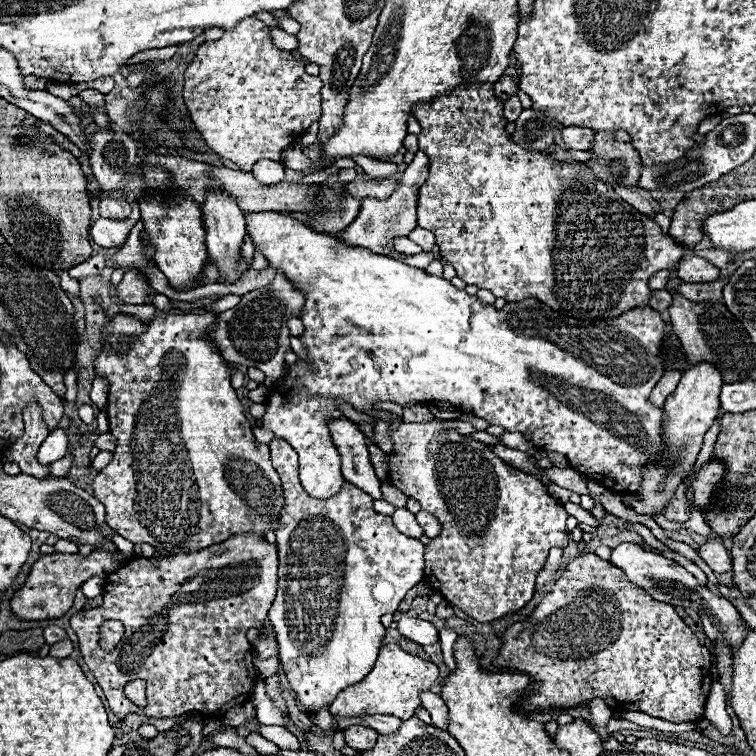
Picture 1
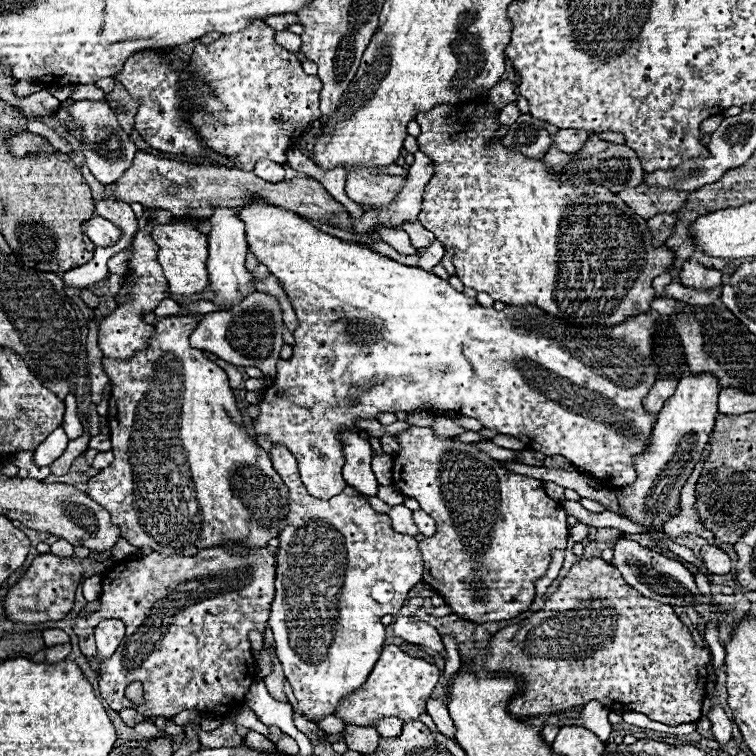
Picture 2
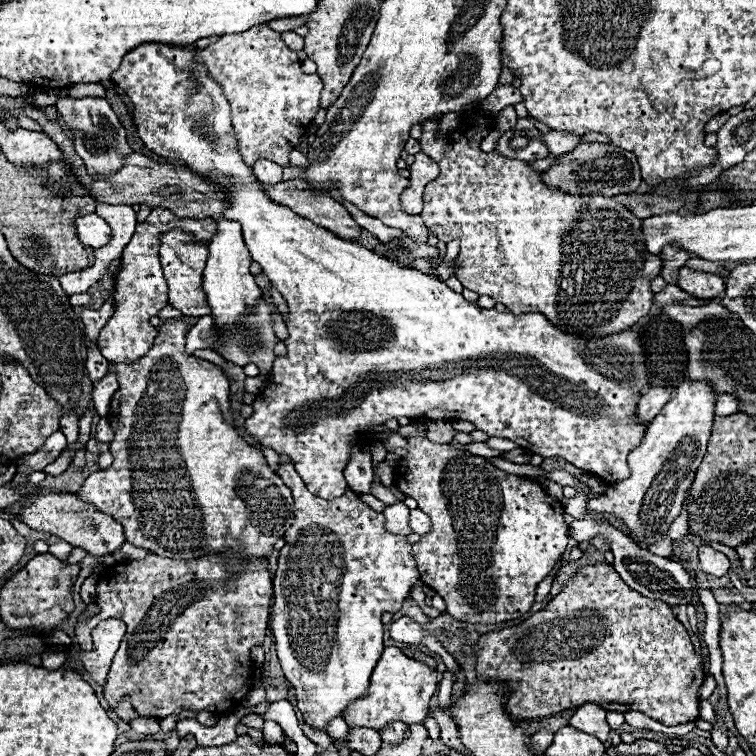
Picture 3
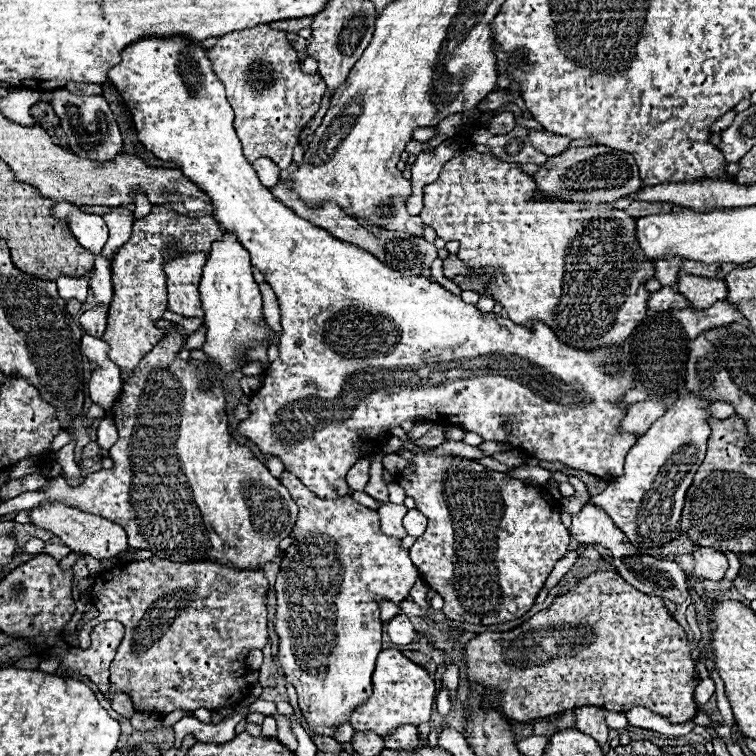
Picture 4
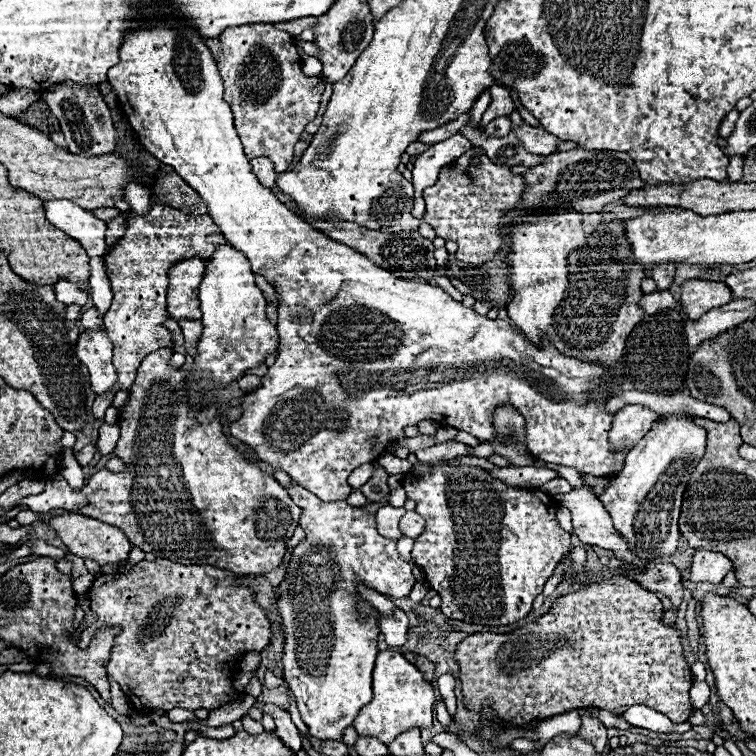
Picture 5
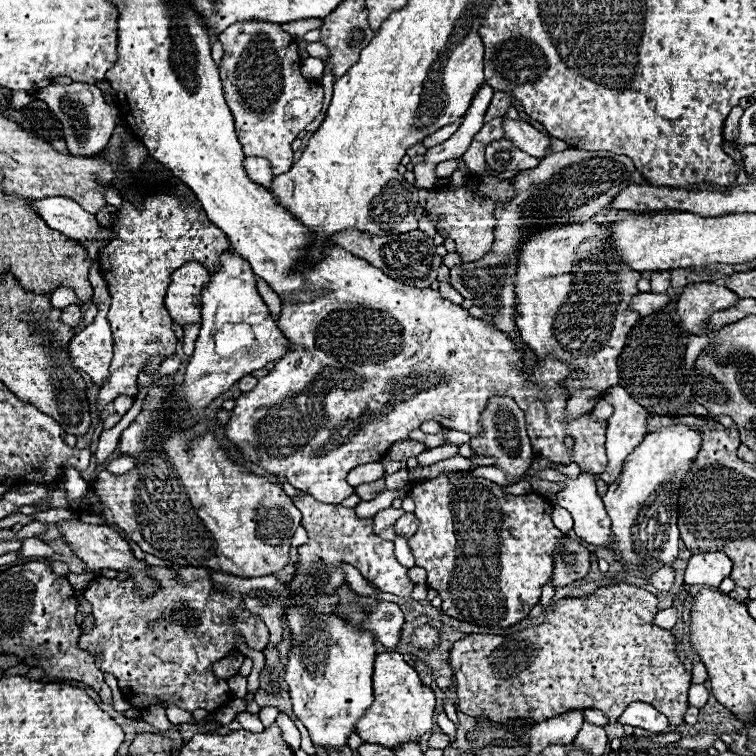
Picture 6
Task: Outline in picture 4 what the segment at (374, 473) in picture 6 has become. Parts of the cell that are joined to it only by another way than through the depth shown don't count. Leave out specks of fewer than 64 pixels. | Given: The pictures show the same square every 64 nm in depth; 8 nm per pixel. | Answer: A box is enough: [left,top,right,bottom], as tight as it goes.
[346,458,370,492]

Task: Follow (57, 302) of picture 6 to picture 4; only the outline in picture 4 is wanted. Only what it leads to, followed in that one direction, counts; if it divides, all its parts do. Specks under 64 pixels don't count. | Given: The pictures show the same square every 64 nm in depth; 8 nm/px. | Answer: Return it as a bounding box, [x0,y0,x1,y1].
[56,270,94,302]

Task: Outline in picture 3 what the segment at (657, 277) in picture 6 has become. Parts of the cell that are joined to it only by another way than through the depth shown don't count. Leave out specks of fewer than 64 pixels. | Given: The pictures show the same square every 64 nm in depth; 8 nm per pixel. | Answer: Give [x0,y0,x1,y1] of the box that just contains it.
[662,244,690,284]

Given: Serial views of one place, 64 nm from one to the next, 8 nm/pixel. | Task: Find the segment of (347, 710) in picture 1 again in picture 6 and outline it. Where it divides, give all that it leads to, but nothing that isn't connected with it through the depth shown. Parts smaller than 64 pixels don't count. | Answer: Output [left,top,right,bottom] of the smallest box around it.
[356,652,434,748]

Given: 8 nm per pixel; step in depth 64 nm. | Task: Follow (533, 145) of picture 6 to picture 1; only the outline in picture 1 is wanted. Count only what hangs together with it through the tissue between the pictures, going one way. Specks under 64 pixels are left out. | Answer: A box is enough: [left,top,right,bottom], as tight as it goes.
[562,128,596,150]

